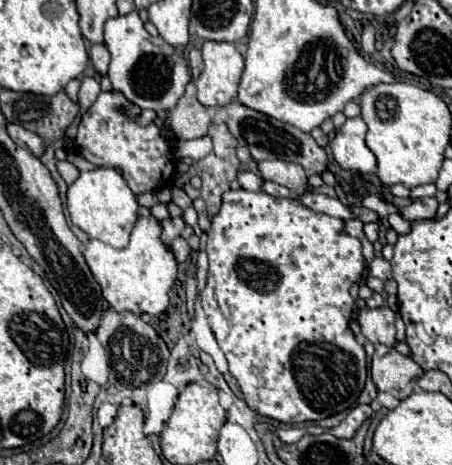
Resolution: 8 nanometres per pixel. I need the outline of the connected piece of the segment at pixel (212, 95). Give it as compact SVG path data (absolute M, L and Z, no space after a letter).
M205 41L201 47L205 69L197 79L197 99L207 105L227 105L237 97L245 59L233 43Z

